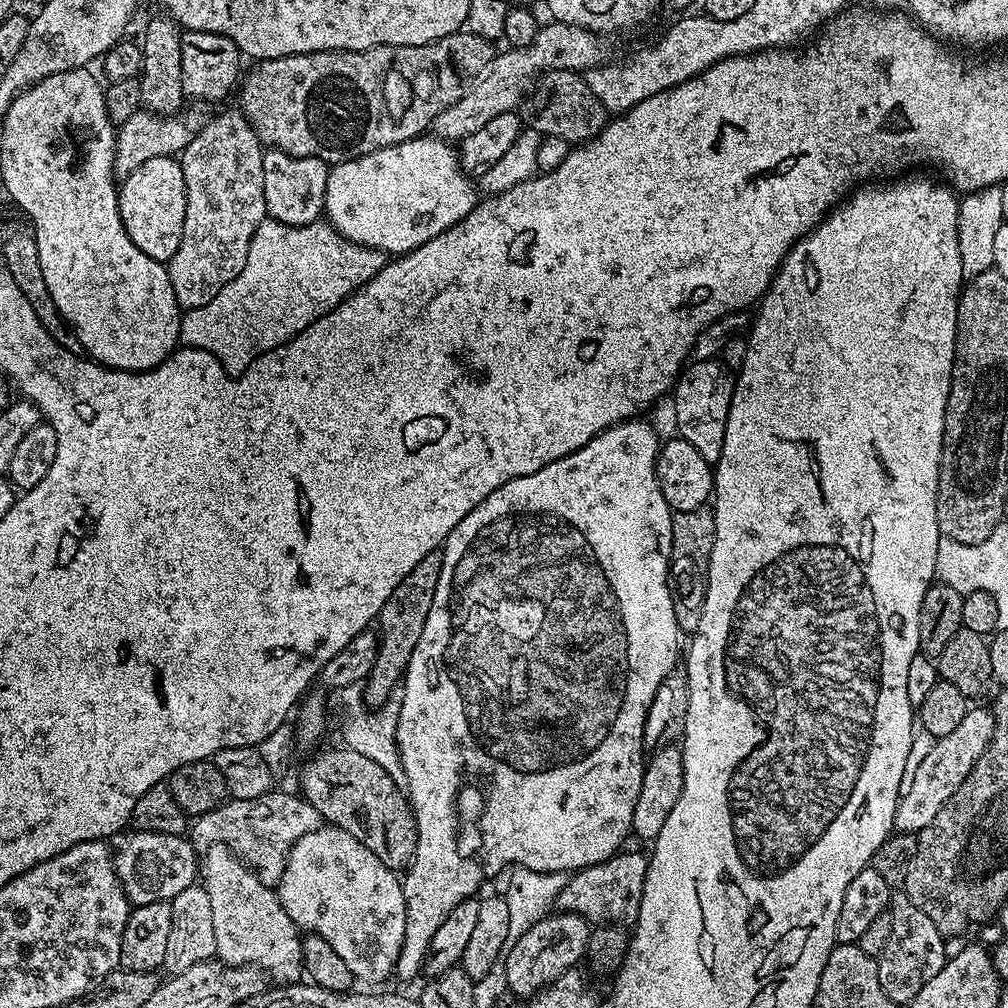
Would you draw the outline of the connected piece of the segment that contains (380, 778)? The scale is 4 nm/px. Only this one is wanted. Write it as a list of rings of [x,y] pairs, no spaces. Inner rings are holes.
[[[347,746],[339,747],[322,753],[301,774],[304,799],[312,803],[329,825],[354,834],[366,850],[374,850],[388,868],[407,869],[416,855],[416,815],[397,777],[386,774],[366,754],[358,754],[358,750]]]

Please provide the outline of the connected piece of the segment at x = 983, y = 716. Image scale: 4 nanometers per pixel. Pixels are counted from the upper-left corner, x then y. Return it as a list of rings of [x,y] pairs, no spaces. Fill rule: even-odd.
[[[969,707],[966,718],[958,725],[958,730],[939,737],[936,745],[923,759],[921,766],[915,771],[914,782],[906,794],[900,795],[896,804],[895,831],[911,832],[919,834],[923,828],[934,822],[938,810],[946,806],[946,802],[962,786],[962,782],[970,774],[970,770],[982,758],[984,751],[988,749],[989,742],[996,729],[996,717],[992,715],[987,707]]]

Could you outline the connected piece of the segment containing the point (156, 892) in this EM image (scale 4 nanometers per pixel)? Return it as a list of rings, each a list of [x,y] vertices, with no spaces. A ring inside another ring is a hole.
[[[132,826],[114,833],[110,837],[112,861],[129,905],[141,908],[150,902],[170,902],[186,886],[197,883],[198,852],[192,849],[191,843],[184,836],[141,832]]]

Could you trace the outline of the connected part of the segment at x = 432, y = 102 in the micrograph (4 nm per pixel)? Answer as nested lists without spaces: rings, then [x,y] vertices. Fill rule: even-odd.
[[[461,30],[422,46],[383,44],[361,52],[307,52],[262,60],[243,73],[238,84],[238,108],[264,146],[278,148],[291,156],[318,158],[330,166],[341,164],[427,133],[433,118],[466,94],[493,55],[493,41]]]

